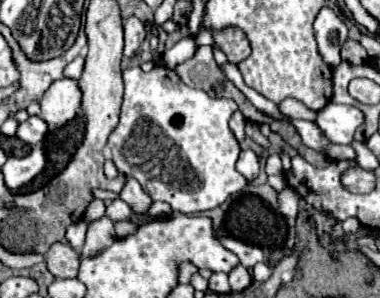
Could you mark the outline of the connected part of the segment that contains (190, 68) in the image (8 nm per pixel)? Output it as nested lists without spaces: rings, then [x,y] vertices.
[[[200,47],[192,59],[176,67],[178,77],[194,87],[210,93],[212,97],[228,97],[234,99],[246,121],[250,123],[272,123],[274,117],[268,117],[260,113],[246,97],[242,91],[236,89],[234,83],[230,83],[224,73],[218,69],[214,57],[212,57],[212,47]]]

